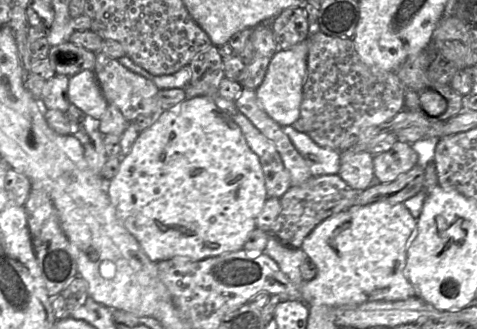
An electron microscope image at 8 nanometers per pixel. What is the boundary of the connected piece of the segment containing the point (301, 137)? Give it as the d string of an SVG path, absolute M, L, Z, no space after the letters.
M292 125L284 126L283 132L305 159L313 176L339 173L340 152L318 145L307 133L295 130Z

